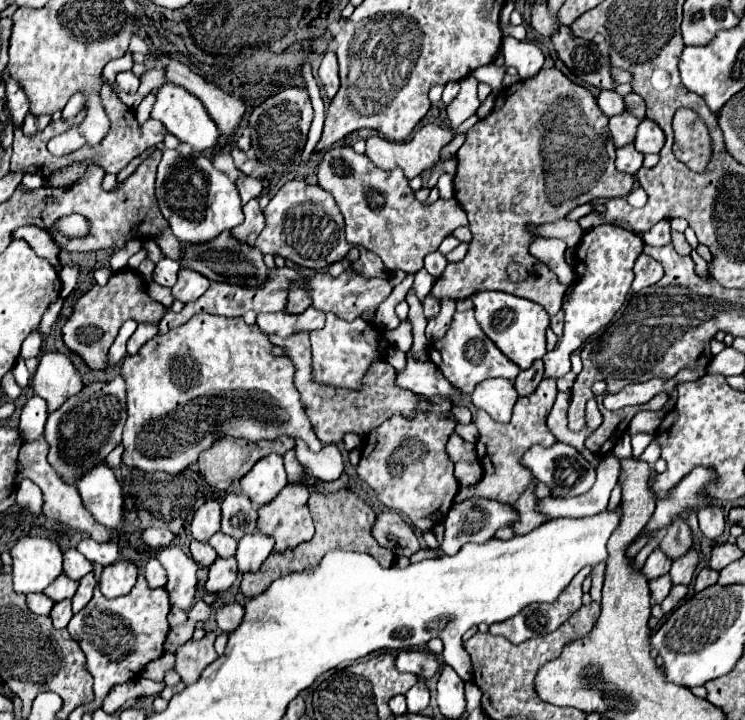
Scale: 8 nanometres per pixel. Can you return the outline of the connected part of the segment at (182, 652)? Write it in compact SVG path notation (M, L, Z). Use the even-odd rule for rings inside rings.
M207 632L201 640L189 640L179 646L175 652L175 672L181 676L185 684L193 684L201 672L217 660L217 652L213 648L215 632Z

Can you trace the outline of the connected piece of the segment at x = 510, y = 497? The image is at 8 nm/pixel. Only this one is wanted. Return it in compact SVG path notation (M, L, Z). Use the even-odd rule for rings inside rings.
M543 378L531 396L523 396L517 400L515 408L513 408L513 418L509 424L495 422L485 410L477 412L477 416L473 420L479 430L479 440L475 444L475 450L477 450L477 460L483 466L483 478L475 486L459 488L459 492L455 496L455 504L459 500L463 502L469 498L487 498L487 500L497 500L503 504L513 504L513 500L517 500L517 496L521 496L521 492L525 490L525 484L529 484L529 480L531 480L531 472L519 464L519 458L523 456L525 450L529 450L535 444L551 446L555 442L555 436L549 432L549 428L545 424L547 414L553 408L555 396L557 396L555 380Z

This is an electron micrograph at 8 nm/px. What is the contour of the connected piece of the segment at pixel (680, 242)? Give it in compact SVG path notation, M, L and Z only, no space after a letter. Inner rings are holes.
M673 232L673 240L671 240L671 244L675 246L675 250L677 250L681 256L689 256L689 254L693 252L693 248L687 244L685 236L679 234L679 232Z

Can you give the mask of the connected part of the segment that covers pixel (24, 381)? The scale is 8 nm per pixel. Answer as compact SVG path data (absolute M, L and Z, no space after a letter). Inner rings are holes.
M18 357L18 359L15 362L15 366L12 369L13 375L15 376L15 379L19 386L21 388L25 388L29 384L30 374L28 372L28 369L25 364L25 360L21 357Z

